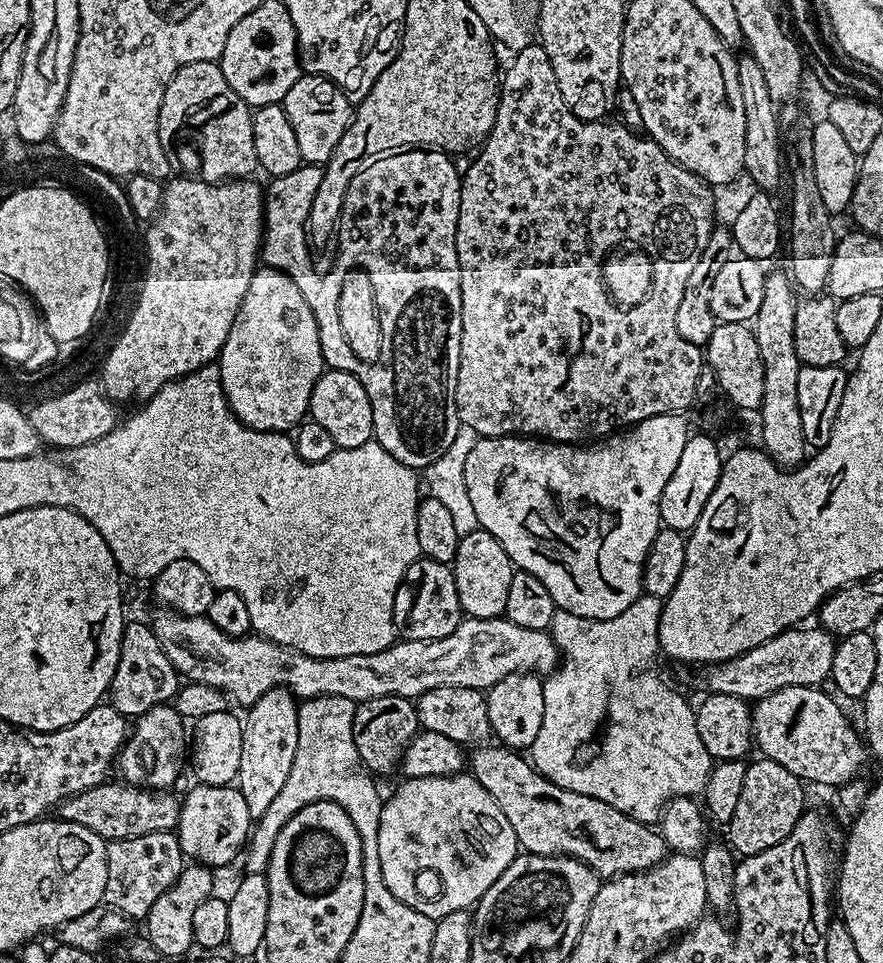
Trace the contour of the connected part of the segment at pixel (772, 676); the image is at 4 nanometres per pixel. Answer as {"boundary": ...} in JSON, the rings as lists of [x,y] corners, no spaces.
{"boundary":[[[797,626],[729,660],[713,663],[704,676],[708,692],[721,692],[755,702],[786,686],[823,685],[832,674],[836,640],[819,626]]]}

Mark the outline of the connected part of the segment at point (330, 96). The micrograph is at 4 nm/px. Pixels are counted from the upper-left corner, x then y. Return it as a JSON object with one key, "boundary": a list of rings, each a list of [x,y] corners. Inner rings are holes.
{"boundary":[[[302,74],[290,86],[282,101],[286,110],[286,118],[290,118],[290,126],[294,126],[294,135],[298,137],[298,150],[302,150],[304,164],[323,166],[334,154],[338,142],[348,124],[352,121],[354,104],[349,93],[325,76]]]}

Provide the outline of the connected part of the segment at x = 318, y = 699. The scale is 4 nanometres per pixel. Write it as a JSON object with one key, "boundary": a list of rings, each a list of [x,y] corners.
{"boundary":[[[313,696],[305,699],[297,710],[298,746],[290,774],[282,785],[282,790],[275,795],[266,812],[254,820],[252,831],[248,834],[248,843],[242,852],[243,871],[263,873],[268,867],[270,850],[274,848],[274,838],[278,830],[302,810],[304,804],[313,804],[325,799],[326,792],[320,785],[320,776],[324,784],[343,798],[354,794],[354,789],[362,782],[362,776],[356,773],[360,764],[360,755],[352,741],[352,723],[356,713],[356,704],[346,698],[337,696]]]}

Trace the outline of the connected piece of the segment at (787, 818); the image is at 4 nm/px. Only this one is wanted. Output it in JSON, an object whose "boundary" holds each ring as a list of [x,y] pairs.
{"boundary":[[[765,758],[757,759],[748,764],[746,778],[742,781],[742,795],[739,796],[738,806],[734,810],[734,818],[730,818],[726,825],[727,843],[733,853],[740,858],[753,856],[762,850],[770,850],[770,846],[778,846],[782,838],[792,833],[798,818],[806,810],[806,788],[802,781],[778,762]]]}

